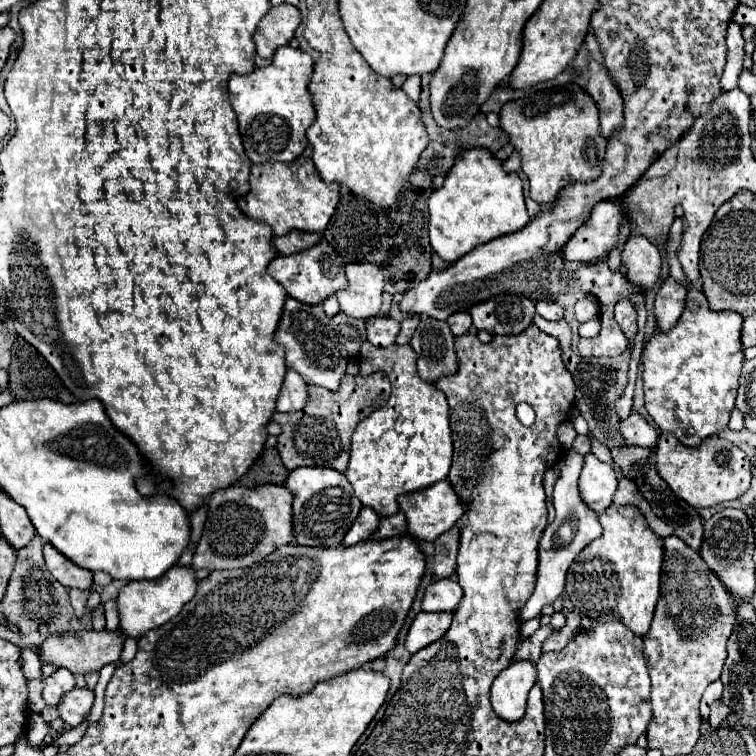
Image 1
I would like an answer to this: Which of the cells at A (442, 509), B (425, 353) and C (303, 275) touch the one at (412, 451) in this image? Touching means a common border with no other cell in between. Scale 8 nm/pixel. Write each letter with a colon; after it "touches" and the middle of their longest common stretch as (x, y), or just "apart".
A: touches (416, 490)
B: touches (417, 366)
C: apart

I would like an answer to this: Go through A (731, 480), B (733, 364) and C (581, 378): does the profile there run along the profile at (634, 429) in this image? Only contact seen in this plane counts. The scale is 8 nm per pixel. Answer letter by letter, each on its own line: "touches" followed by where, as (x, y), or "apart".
A: touches (656, 446)
B: touches (652, 422)
C: touches (631, 445)

